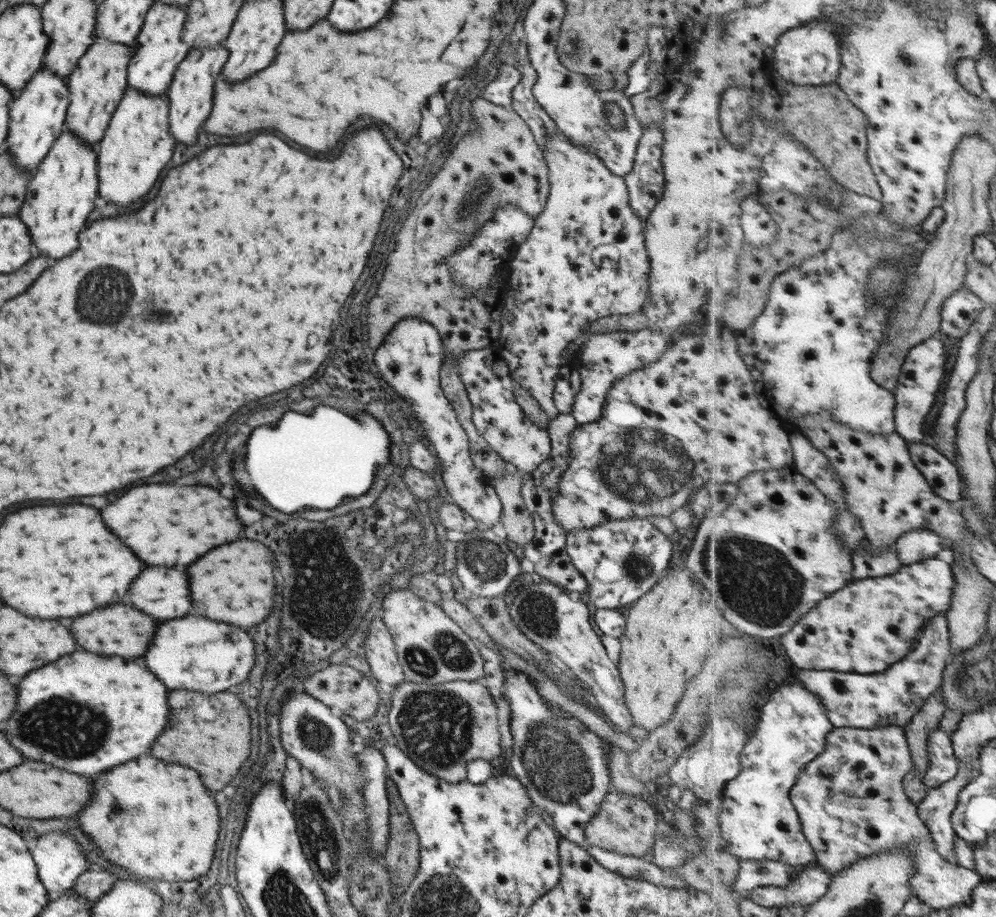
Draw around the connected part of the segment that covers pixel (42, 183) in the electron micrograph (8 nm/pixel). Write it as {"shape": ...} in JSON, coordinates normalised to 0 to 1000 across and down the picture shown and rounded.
{"shape":[[[64,141],[52,162],[40,177],[26,204],[24,221],[17,237],[28,246],[38,277],[60,284],[78,270],[78,253],[86,250],[86,238],[94,229],[99,210],[97,164],[82,158],[70,142]]]}

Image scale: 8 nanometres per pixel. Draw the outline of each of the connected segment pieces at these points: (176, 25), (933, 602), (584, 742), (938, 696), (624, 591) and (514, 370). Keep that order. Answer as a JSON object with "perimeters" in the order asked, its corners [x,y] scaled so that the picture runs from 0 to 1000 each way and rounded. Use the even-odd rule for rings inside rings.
{"perimeters":[[[[156,2],[147,15],[143,32],[138,40],[140,51],[129,69],[128,95],[153,105],[168,105],[168,98],[177,80],[177,73],[189,61],[191,52],[182,45],[188,17],[188,5],[173,8]]],[[[936,610],[908,617],[904,624],[888,630],[865,631],[838,646],[816,663],[786,696],[791,715],[804,730],[823,730],[850,734],[876,735],[888,733],[892,727],[910,719],[921,704],[922,695],[940,671],[954,668],[958,644],[962,640],[957,617],[952,613]]],[[[511,725],[506,728],[505,744],[508,745],[508,758],[511,763],[513,773],[512,798],[514,800],[515,822],[512,827],[514,840],[518,844],[518,850],[528,858],[532,871],[538,878],[538,884],[550,885],[554,890],[555,901],[558,903],[563,915],[569,915],[582,921],[582,925],[590,927],[590,931],[600,939],[600,942],[610,947],[614,951],[623,953],[624,955],[645,955],[645,960],[651,960],[655,964],[666,965],[669,968],[690,968],[695,964],[691,956],[683,956],[675,945],[661,944],[655,937],[651,935],[632,935],[614,928],[597,924],[594,919],[588,917],[588,908],[586,905],[588,899],[599,890],[603,882],[606,870],[612,868],[610,864],[612,854],[612,842],[610,842],[610,823],[612,823],[611,807],[602,805],[583,786],[581,786],[575,779],[554,779],[552,770],[548,768],[540,751],[535,746],[534,742],[526,734],[520,733]]],[[[944,751],[934,760],[933,767],[918,782],[918,785],[910,792],[912,807],[916,816],[919,836],[922,841],[931,843],[934,834],[934,799],[944,793],[944,787],[952,774],[948,754]]],[[[633,564],[624,567],[611,567],[607,571],[569,580],[569,603],[575,617],[590,634],[590,648],[600,664],[619,664],[647,650],[669,625],[672,611],[675,609],[675,591],[661,576],[658,576],[652,565]]],[[[562,142],[560,146],[550,148],[548,154],[548,161],[543,164],[550,180],[552,209],[548,225],[537,238],[536,249],[532,250],[528,264],[520,269],[514,285],[510,286],[512,316],[508,320],[500,370],[504,377],[504,390],[512,402],[515,417],[530,424],[554,458],[561,453],[556,441],[556,413],[560,402],[565,399],[566,381],[586,357],[604,346],[633,341],[646,345],[645,333],[651,324],[653,311],[653,281],[647,257],[649,240],[635,231],[627,194],[614,190],[598,168],[590,166],[588,161],[576,160]],[[604,266],[616,266],[616,270],[622,275],[620,294],[606,294],[594,286],[596,270]]]]}

